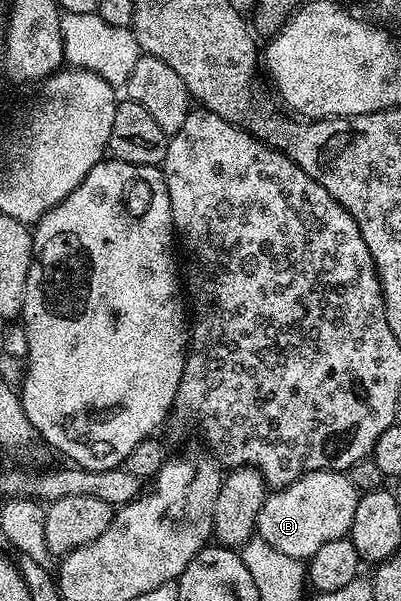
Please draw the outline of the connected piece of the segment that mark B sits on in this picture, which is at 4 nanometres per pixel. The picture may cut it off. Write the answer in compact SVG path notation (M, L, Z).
M313 470L311 474L297 478L284 489L267 493L260 508L257 537L287 556L309 560L328 540L349 535L359 497L360 491L345 473L337 470Z

